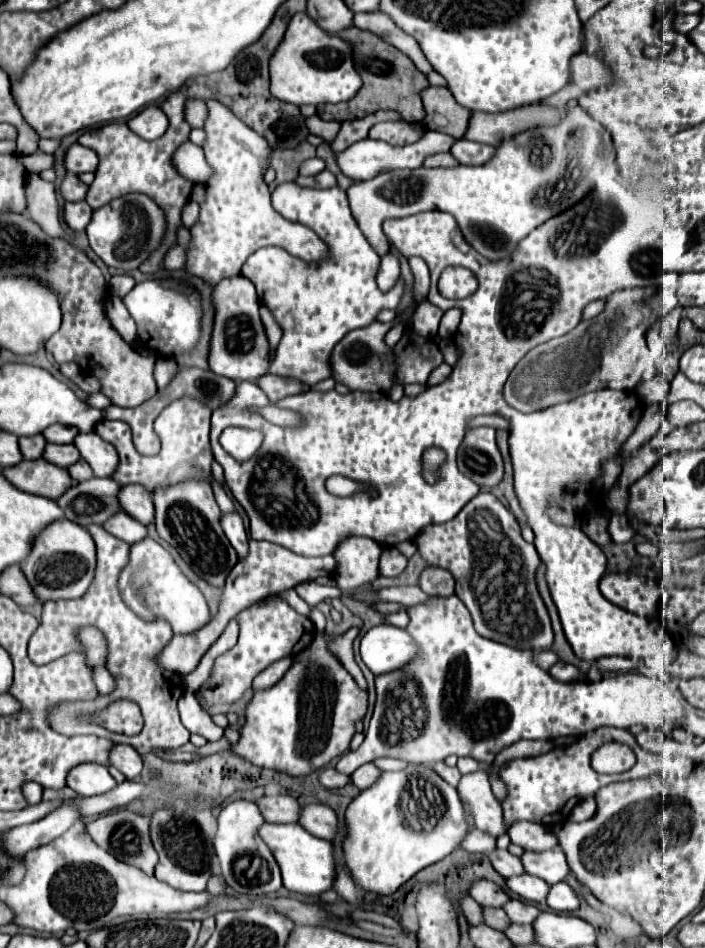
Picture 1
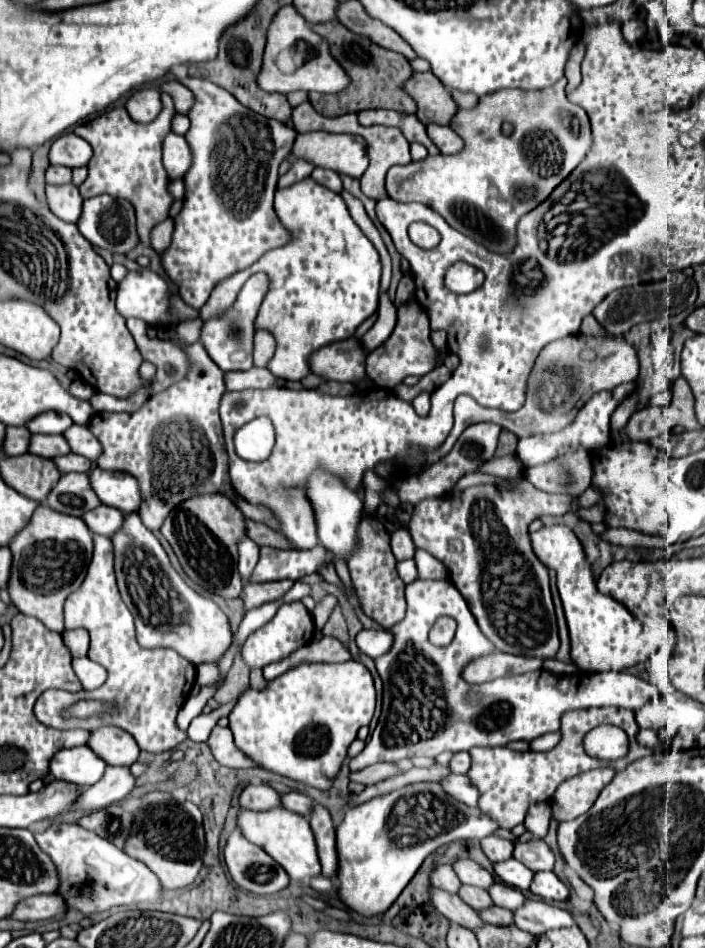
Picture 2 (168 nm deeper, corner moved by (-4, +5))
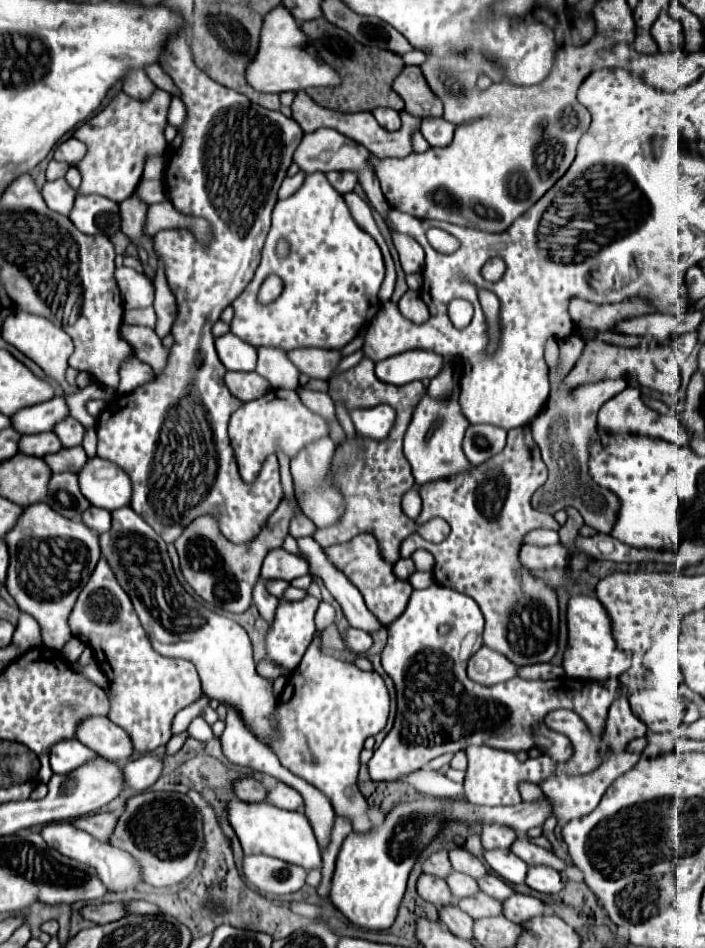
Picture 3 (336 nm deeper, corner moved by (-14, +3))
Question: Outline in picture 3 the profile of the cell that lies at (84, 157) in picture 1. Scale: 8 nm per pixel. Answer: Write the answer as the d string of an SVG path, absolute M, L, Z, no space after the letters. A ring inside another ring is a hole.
M71 137L71 139L67 139L67 141L63 141L63 143L57 145L57 149L55 149L55 159L73 165L73 163L77 163L79 159L83 159L85 153L87 153L87 147L85 147L81 141L77 141L77 139Z

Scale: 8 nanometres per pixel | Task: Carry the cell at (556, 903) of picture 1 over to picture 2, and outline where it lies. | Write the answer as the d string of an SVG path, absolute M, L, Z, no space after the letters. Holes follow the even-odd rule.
M553 871L535 873L531 893L545 901L567 901L569 899L569 887Z

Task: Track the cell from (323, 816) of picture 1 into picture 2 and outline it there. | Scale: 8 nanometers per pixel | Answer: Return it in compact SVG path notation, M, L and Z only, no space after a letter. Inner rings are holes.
M291 791L287 795L281 797L281 803L285 809L293 811L293 813L299 813L303 815L305 819L309 819L309 815L313 813L313 807L315 807L315 801L303 793L297 793L297 791Z

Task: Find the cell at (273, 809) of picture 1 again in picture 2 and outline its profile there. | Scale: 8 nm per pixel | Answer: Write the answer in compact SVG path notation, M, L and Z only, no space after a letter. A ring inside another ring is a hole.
M247 785L241 793L241 807L249 811L271 811L281 807L281 795L271 785Z

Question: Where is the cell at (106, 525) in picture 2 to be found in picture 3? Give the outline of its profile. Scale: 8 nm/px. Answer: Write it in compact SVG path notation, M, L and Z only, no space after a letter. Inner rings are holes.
M89 507L87 513L83 513L83 523L97 531L97 533L103 533L105 529L111 527L111 513L107 509L99 509L99 507Z

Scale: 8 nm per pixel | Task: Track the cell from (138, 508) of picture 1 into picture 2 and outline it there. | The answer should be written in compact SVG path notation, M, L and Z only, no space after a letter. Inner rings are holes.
M93 467L89 477L93 479L93 491L103 501L103 505L117 507L125 513L137 513L141 507L141 487L137 479L129 473L103 471Z

